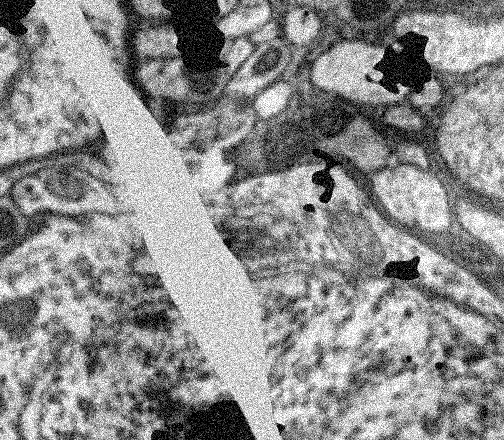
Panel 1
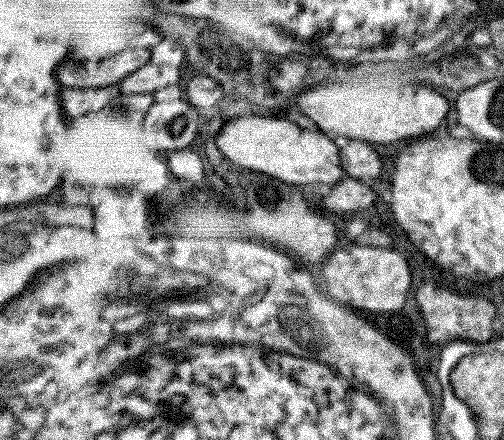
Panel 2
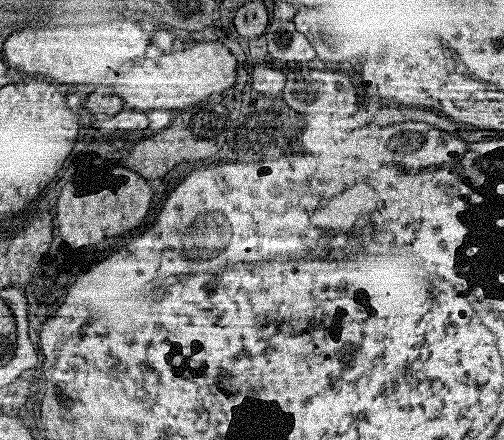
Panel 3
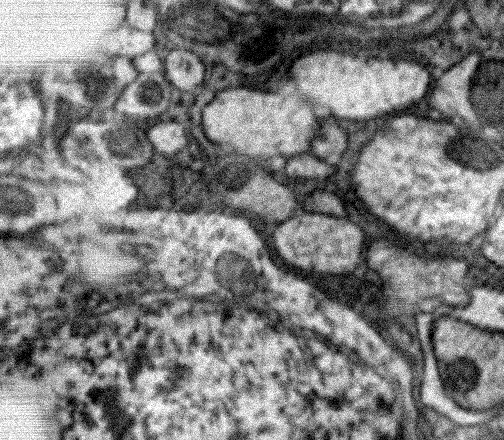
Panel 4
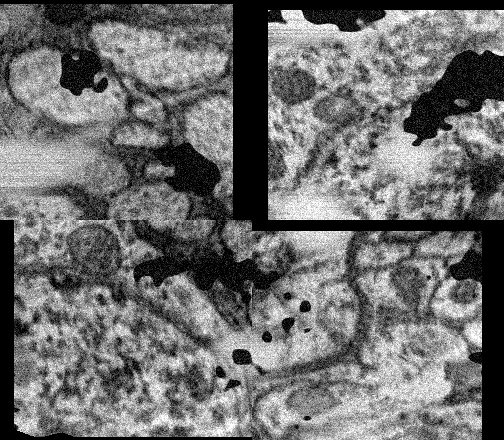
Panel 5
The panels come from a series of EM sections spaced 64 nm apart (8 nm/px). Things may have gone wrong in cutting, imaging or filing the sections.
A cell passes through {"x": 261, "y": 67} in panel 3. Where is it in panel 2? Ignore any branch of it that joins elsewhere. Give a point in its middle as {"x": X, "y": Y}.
{"x": 187, "y": 165}

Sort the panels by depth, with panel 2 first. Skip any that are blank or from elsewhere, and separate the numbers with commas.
2, 5, 1, 4, 3

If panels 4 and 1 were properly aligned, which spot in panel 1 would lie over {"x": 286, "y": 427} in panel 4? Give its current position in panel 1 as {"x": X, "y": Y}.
{"x": 398, "y": 372}

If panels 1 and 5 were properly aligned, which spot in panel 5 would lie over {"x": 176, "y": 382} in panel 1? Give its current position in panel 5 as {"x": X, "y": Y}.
{"x": 491, "y": 144}

